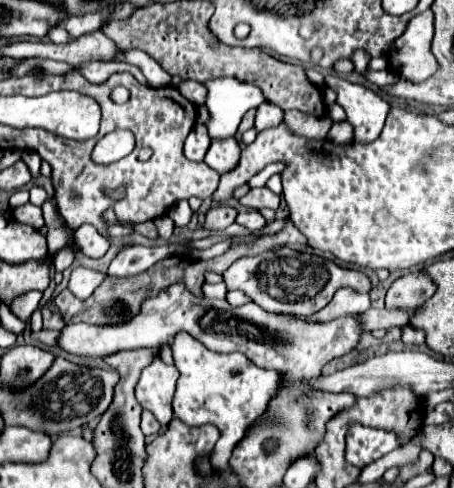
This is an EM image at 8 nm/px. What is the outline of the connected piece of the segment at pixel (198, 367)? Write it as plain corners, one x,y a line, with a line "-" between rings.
177,333
173,341
173,361
179,369
181,377
177,381
177,391
173,397
173,415
181,419
185,425
201,427
201,425
215,425
220,431
220,438
210,456
210,463
215,469
229,469
229,457
233,447
243,439
245,431
267,411
269,401
275,397
275,393
281,387
281,375
273,369
259,369
255,363
251,363
243,353
215,353
209,351
203,343
195,341
189,333

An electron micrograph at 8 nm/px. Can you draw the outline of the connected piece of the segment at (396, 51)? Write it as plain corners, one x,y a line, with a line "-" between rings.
427,9
407,23
403,37
385,53
389,63
387,69
411,83
429,79
437,71
437,61
431,53
432,38
433,11

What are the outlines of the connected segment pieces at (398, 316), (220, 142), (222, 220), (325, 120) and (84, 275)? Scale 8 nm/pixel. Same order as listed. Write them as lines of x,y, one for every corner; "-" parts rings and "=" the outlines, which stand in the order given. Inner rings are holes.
419,307
415,309
369,309
365,313
361,313
361,323
367,331
373,331
373,329
381,329
381,327
405,327
409,325
411,317
419,311
=
235,137
227,139
211,139
211,147
205,155
205,163
217,173
225,173
235,169
241,155
241,143
=
217,205
211,207
205,215
205,229
213,231
213,229
221,229
221,227
229,227
231,223
235,223
237,211
229,205
=
285,111
285,123
295,135
309,139
326,139
333,121
327,116
311,117
301,111
=
73,267
69,291
79,299
87,299
103,279
105,279
105,275
99,271
93,271
87,267

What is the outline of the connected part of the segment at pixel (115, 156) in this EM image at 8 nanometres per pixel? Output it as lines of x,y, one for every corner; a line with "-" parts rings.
113,131
97,141
93,149
93,161
109,165
127,157
133,149
135,149
135,137
131,131

